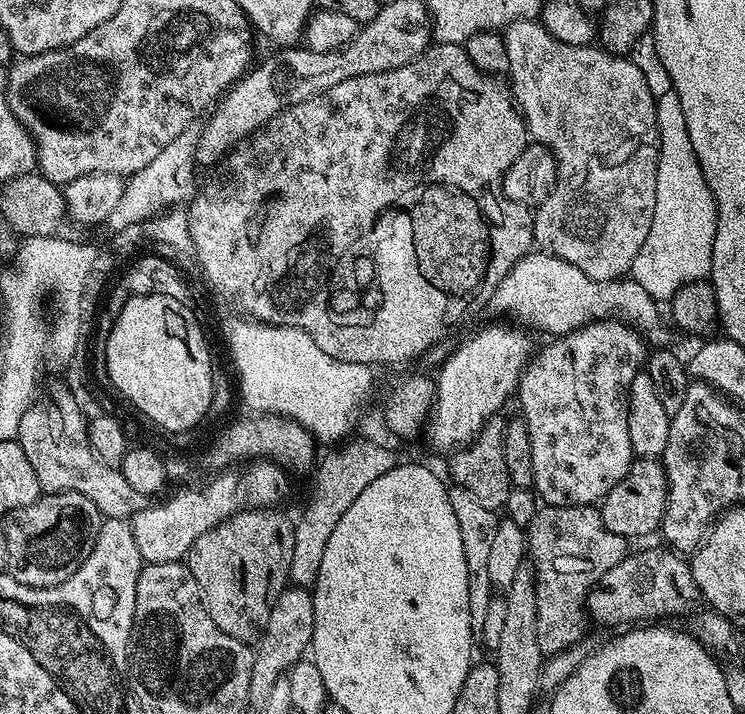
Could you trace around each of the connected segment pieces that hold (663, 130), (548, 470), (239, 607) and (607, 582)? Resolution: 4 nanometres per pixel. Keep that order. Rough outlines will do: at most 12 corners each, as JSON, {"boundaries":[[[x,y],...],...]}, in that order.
{"boundaries":[[[656,97],[654,222],[630,276],[653,301],[709,279],[716,199],[682,102]],[[631,324],[549,339],[518,401],[534,492],[596,506],[634,459]],[[235,512],[186,563],[210,618],[259,641],[290,584],[293,517]],[[667,547],[633,551],[588,591],[587,615],[632,626],[701,594]]]}

